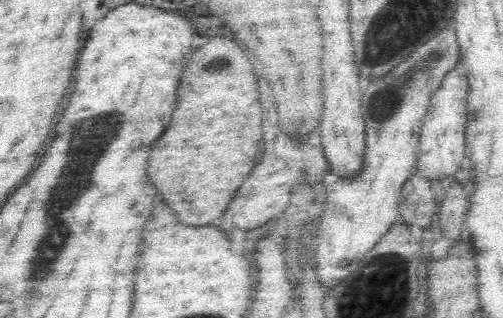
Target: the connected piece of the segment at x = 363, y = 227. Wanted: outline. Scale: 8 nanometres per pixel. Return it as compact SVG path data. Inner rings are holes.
M453 28L435 34L427 44L413 50L405 62L395 66L383 80L371 80L361 98L365 118L365 148L362 169L353 178L339 178L335 186L325 186L327 200L319 224L316 274L324 290L341 283L357 262L389 232L399 219L399 200L403 186L412 175L423 119L434 92L445 74L455 68L459 48Z

